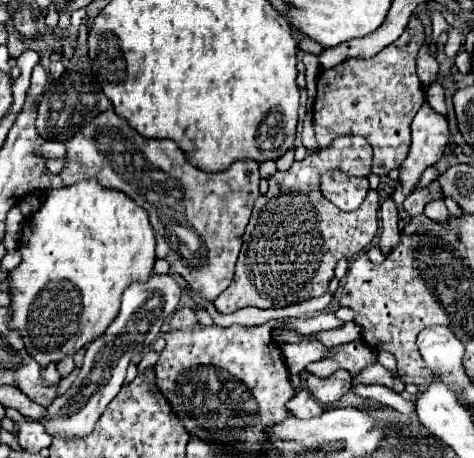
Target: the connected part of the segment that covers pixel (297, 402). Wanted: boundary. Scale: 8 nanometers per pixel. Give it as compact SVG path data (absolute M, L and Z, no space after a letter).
M306 389L296 391L296 395L286 403L286 409L288 409L294 417L300 417L300 419L318 417L318 415L324 413L324 409L318 405L318 401L316 401Z

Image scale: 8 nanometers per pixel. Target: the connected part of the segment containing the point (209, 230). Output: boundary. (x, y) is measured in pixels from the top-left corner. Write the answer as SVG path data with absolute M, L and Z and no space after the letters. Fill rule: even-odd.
M108 109L108 111L100 113L96 119L88 121L80 133L76 133L74 137L70 137L66 141L66 163L58 175L62 177L62 183L66 187L74 185L78 181L88 181L94 177L102 187L122 191L132 201L136 201L136 205L146 209L150 215L150 225L156 233L156 257L166 259L170 263L170 273L178 273L180 277L184 277L184 281L196 293L202 293L202 297L214 301L230 285L230 281L234 277L234 265L236 265L236 259L238 259L238 253L242 247L242 235L248 225L252 205L254 205L256 197L260 195L258 193L260 175L258 175L256 161L236 161L236 163L232 163L232 167L228 171L222 171L222 173L200 171L188 163L186 155L180 151L180 147L174 141L146 139L138 131L134 131L126 119L118 117L114 113L114 109ZM180 221L186 221L202 239L202 245L206 251L204 251L204 257L200 257L198 261L186 261L186 257L182 257L182 251L170 249L170 243L176 243L176 245L180 243L178 235L174 231L174 227Z

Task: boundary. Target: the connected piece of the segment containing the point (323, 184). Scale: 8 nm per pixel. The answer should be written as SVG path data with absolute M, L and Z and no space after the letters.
M324 173L320 177L320 189L324 197L334 203L342 211L354 211L362 205L366 191L368 191L368 181L366 179L352 179L346 177L344 173Z

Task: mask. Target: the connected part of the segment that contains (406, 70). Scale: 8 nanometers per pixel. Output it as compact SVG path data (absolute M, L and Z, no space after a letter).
M416 15L410 17L406 31L390 47L382 49L378 57L372 59L352 58L336 65L332 69L322 70L318 75L316 103L314 103L314 131L320 149L326 149L336 137L342 135L360 135L366 137L374 147L374 173L388 175L392 169L398 169L408 155L410 147L410 123L414 113L424 103L424 89L416 75L416 57L424 45L424 27Z

